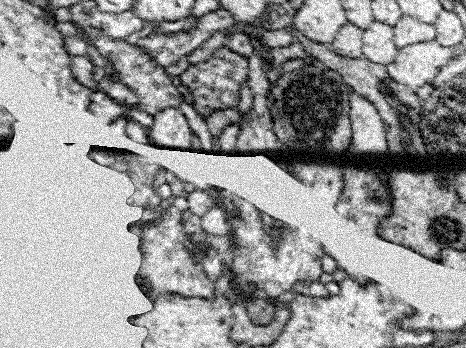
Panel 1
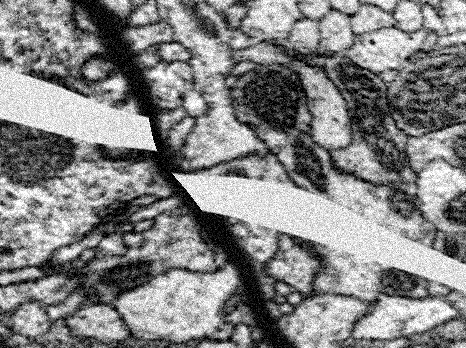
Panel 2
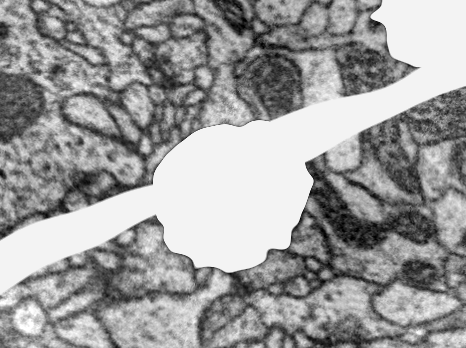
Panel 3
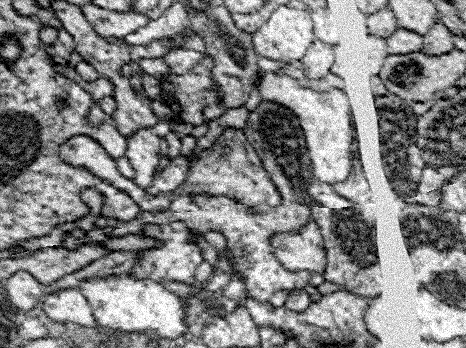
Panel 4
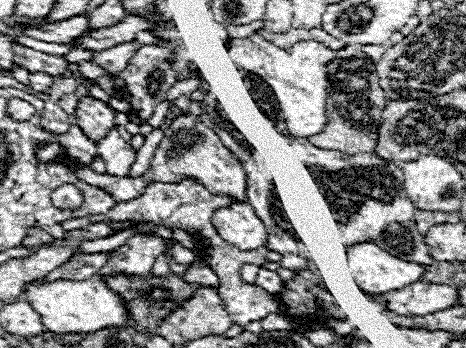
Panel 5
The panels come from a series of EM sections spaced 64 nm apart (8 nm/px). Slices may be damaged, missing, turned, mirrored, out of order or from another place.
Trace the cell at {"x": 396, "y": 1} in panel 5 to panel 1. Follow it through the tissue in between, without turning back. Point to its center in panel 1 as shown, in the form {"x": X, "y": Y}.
{"x": 417, "y": 65}

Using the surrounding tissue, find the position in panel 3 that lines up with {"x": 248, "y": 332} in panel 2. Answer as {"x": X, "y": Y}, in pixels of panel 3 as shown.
{"x": 229, "y": 347}

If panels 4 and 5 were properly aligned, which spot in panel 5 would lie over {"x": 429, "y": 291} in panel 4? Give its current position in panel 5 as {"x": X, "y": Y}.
{"x": 377, "y": 245}

